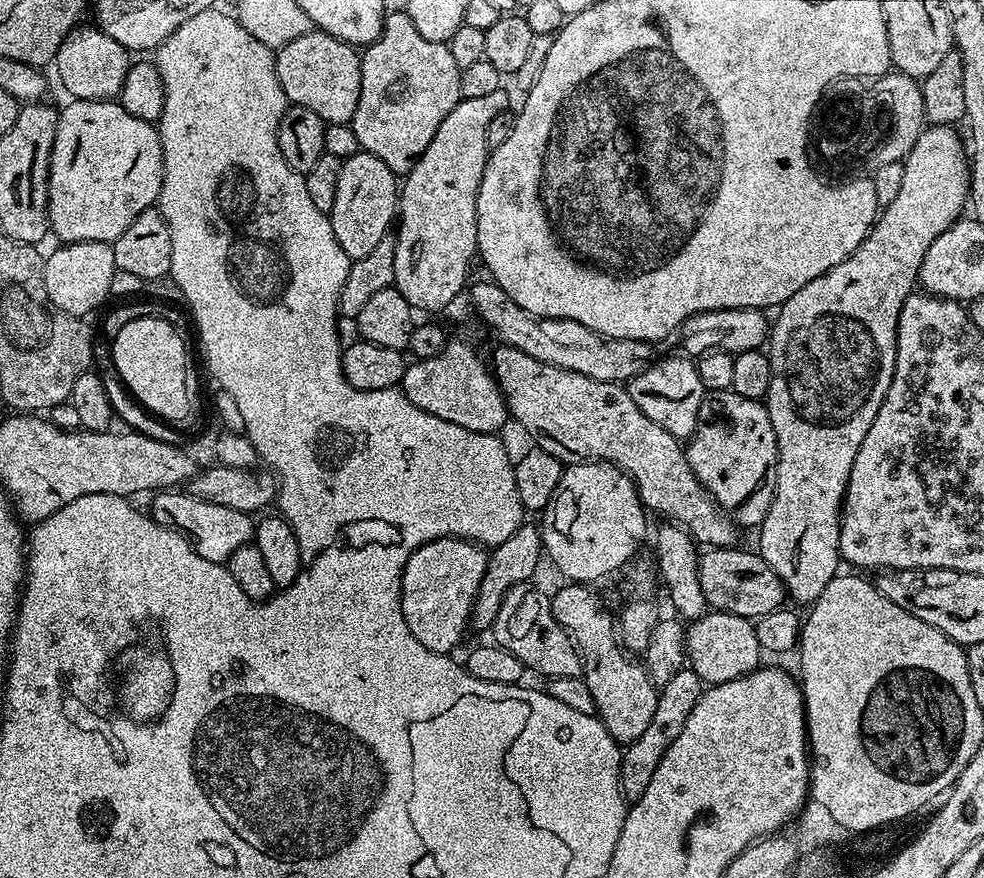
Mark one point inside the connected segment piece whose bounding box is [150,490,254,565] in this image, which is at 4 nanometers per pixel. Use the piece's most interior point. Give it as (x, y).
(216, 532)

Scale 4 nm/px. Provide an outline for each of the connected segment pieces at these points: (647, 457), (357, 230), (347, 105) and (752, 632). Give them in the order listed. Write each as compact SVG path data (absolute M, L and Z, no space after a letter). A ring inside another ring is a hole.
M501 343L499 347L493 350L492 360L490 356L490 371L496 377L496 384L500 388L500 393L504 395L504 401L508 403L511 419L513 421L517 420L528 431L528 436L532 439L531 443L535 447L540 448L546 454L557 456L565 465L588 461L615 464L617 468L624 471L634 482L634 486L640 495L640 501L643 502L645 509L649 513L657 512L658 515L664 516L660 518L663 518L665 521L676 524L679 528L685 528L697 545L707 546L708 548L731 548L737 543L736 531L738 531L738 525L736 521L732 519L729 513L721 509L715 498L702 486L702 482L698 482L698 478L690 470L688 457L681 441L675 440L670 433L662 430L662 426L658 426L658 422L650 422L650 418L646 418L646 414L642 414L642 410L638 410L638 406L634 406L634 398L630 398L627 387L621 386L619 383L611 384L610 382L602 382L594 378L586 378L586 374L578 374L574 370L566 370L558 366L550 366L546 362L538 362L534 358L530 358L530 354L522 354L522 350L512 348L509 344Z
M363 150L347 157L340 165L338 190L334 192L334 206L330 213L334 238L349 260L366 258L384 236L389 235L391 226L398 216L398 176L374 154Z
M313 30L278 49L278 82L289 102L306 106L306 110L314 110L325 125L347 124L354 118L354 110L358 110L358 94L362 90L360 58L361 53L345 40Z
M709 610L687 625L686 656L690 667L705 685L711 686L742 678L762 664L762 649L755 623L747 616Z

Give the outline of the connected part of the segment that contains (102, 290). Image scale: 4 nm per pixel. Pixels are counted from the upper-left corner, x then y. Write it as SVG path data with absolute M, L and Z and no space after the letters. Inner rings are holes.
M78 242L56 246L44 261L44 284L48 303L67 316L87 317L104 299L109 299L110 282L117 267L111 243Z

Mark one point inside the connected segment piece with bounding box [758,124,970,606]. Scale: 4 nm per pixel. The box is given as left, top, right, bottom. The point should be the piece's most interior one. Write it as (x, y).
(832, 350)

